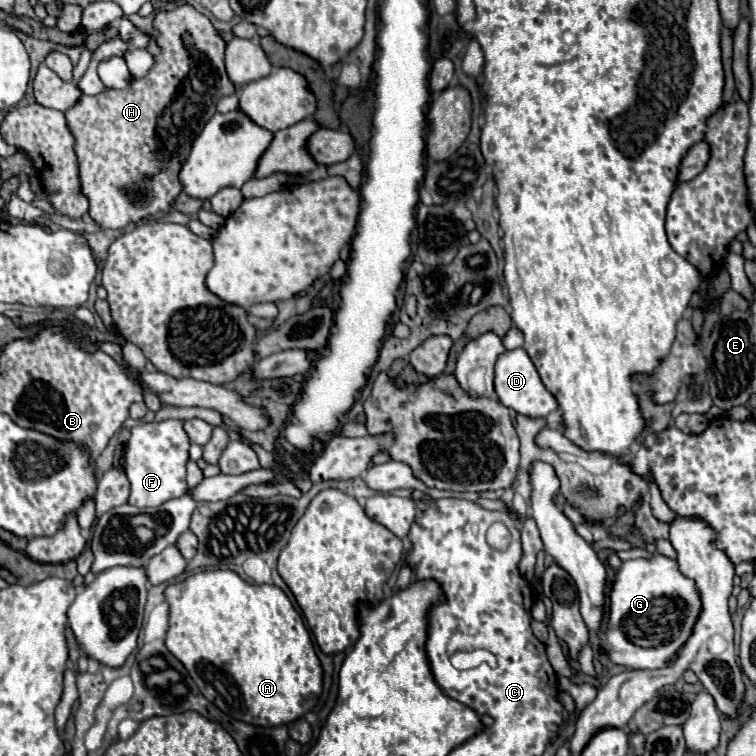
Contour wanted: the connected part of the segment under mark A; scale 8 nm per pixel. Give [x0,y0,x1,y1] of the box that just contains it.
[165,570,323,726]

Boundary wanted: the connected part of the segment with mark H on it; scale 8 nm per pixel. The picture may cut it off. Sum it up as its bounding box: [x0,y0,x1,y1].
[65,4,235,230]

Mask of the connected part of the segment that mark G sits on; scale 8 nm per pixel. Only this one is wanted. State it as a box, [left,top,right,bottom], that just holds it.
[609,554,701,668]

